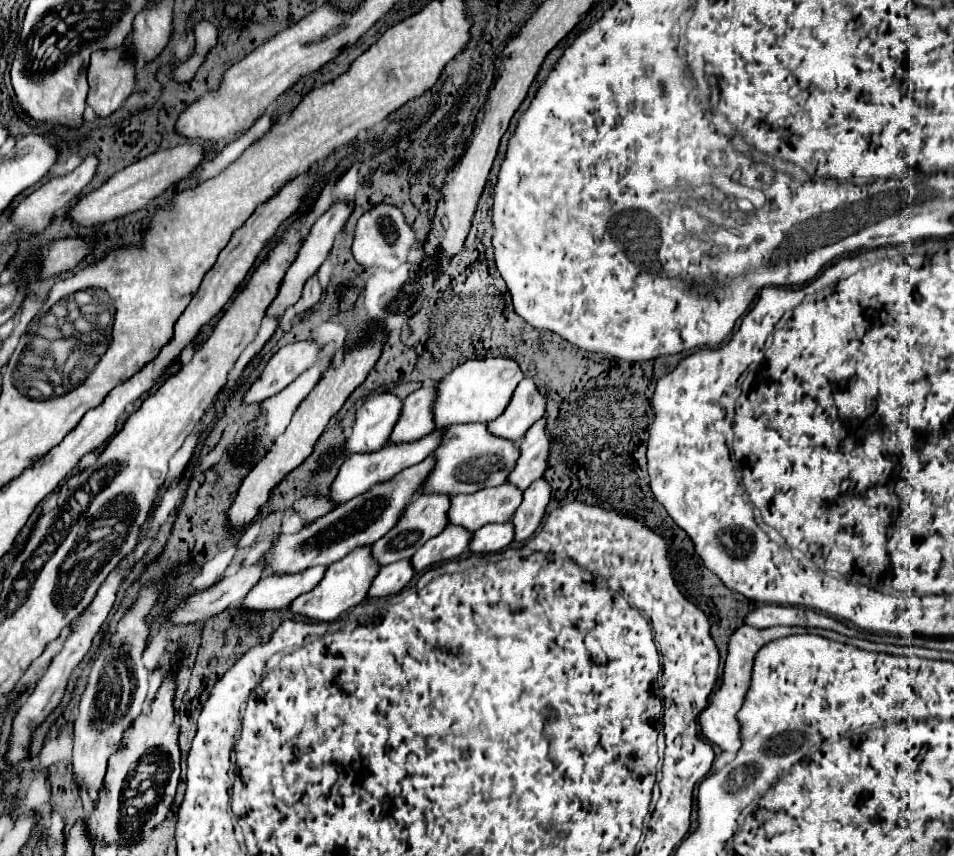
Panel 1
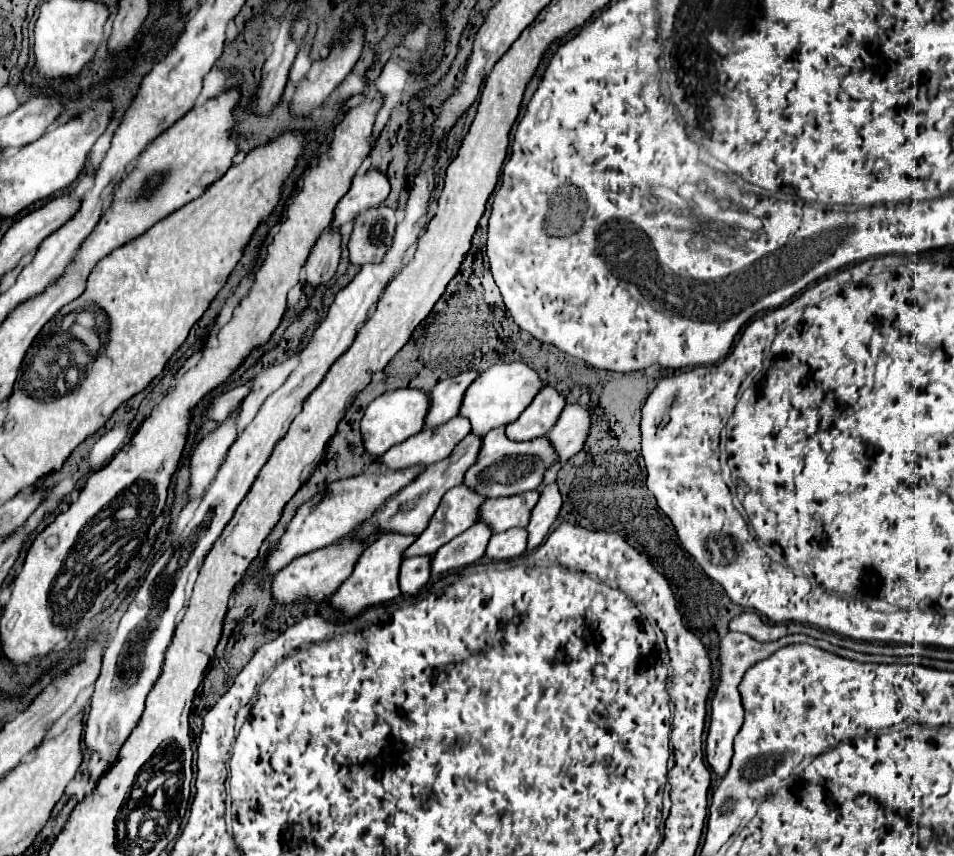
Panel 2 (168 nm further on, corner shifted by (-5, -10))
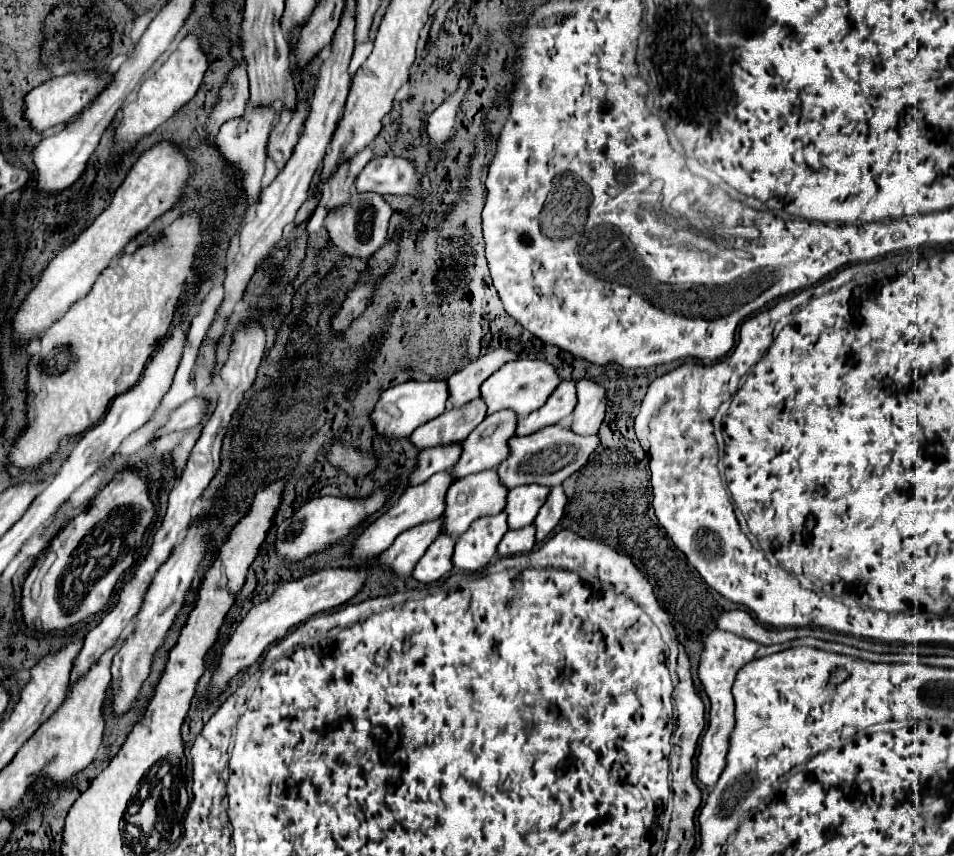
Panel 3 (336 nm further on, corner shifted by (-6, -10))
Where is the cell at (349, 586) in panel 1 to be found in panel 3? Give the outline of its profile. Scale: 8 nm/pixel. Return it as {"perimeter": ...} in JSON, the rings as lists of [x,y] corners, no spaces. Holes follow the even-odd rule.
{"perimeter":[[[443,516],[399,534],[393,546],[381,554],[383,568],[395,572],[397,576],[409,576],[417,560],[425,554],[425,550],[441,532],[443,532]]]}

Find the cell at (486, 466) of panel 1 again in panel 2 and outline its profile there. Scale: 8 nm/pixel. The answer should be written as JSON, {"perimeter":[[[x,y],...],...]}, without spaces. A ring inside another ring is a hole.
{"perimeter":[[[494,428],[482,438],[482,452],[478,452],[478,462],[470,466],[464,474],[464,486],[482,494],[486,498],[514,496],[528,490],[536,490],[542,482],[544,470],[554,462],[554,450],[548,438],[536,438],[530,442],[512,442],[506,438],[504,428]]]}

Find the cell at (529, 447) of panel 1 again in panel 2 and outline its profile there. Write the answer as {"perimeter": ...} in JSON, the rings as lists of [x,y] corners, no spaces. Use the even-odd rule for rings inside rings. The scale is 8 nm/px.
{"perimeter":[[[566,404],[558,422],[546,434],[550,438],[550,444],[554,446],[554,452],[558,454],[558,458],[554,460],[554,466],[550,466],[550,470],[546,472],[546,478],[542,478],[542,486],[554,482],[562,464],[566,464],[578,450],[582,450],[588,430],[590,430],[588,410],[580,404]]]}

